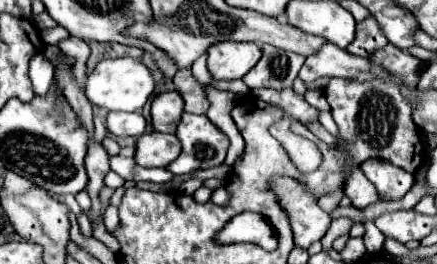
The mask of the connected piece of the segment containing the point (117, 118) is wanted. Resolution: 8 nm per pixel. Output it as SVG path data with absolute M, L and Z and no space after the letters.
M111 111L107 117L107 129L111 135L143 135L145 119L141 113L121 113Z

